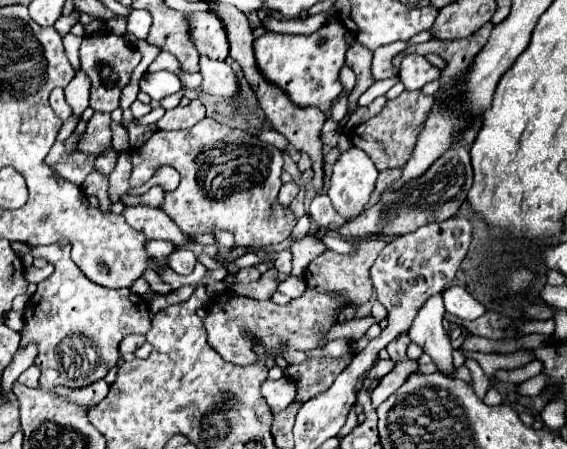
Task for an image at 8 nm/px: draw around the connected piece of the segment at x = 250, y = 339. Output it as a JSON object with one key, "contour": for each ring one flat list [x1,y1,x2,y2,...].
{"contour":[[364,238,356,242,358,250,352,254,338,254,334,250,324,250,316,260,306,268,306,290,300,298,290,300,286,306,276,306,272,300,254,300,246,296,236,296,226,290,218,296,212,296,206,304,204,328,208,334,208,344,232,364,258,364,260,356,254,350,262,346,266,352,264,364,268,368,276,366,276,358,284,356,286,348,294,350,314,350,326,340,330,328,336,324,338,314,346,304,362,306,372,296,370,266,374,264,378,252,386,246,380,238]]}

